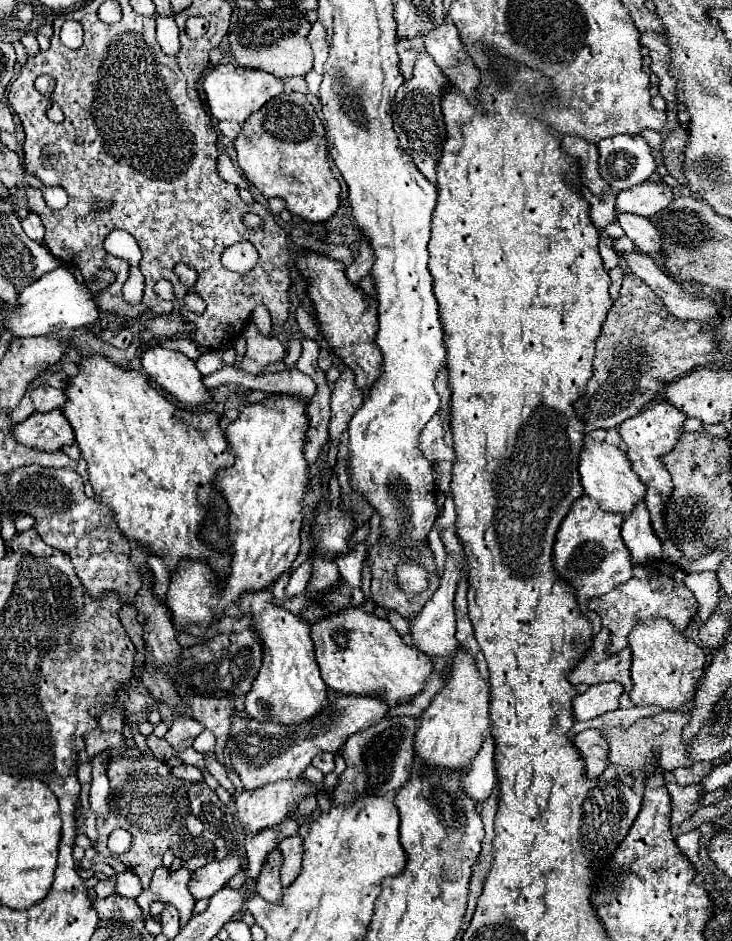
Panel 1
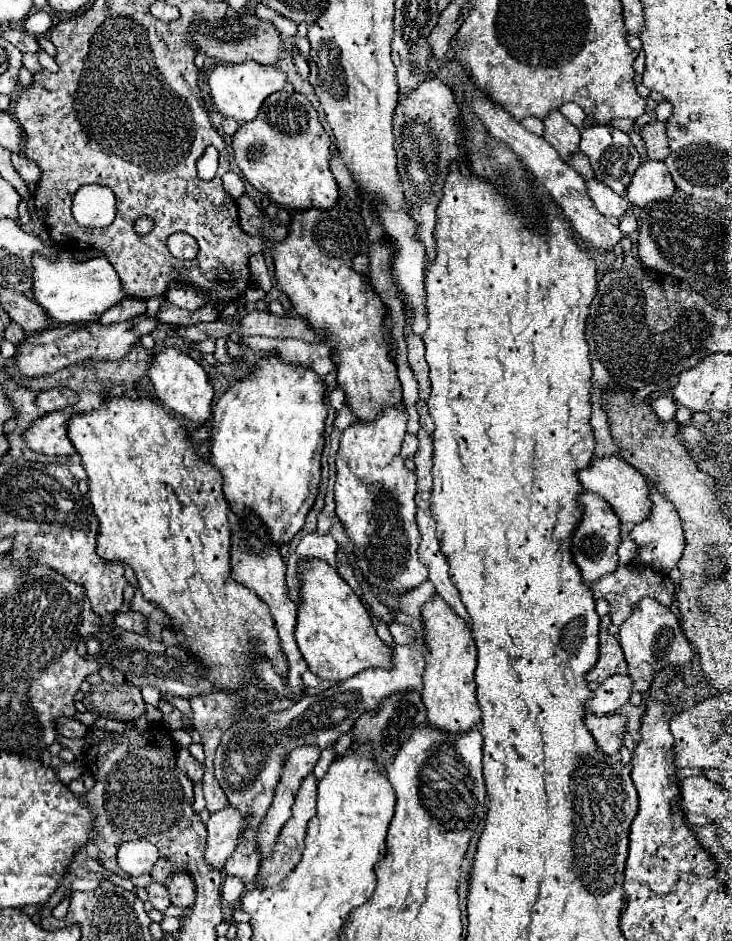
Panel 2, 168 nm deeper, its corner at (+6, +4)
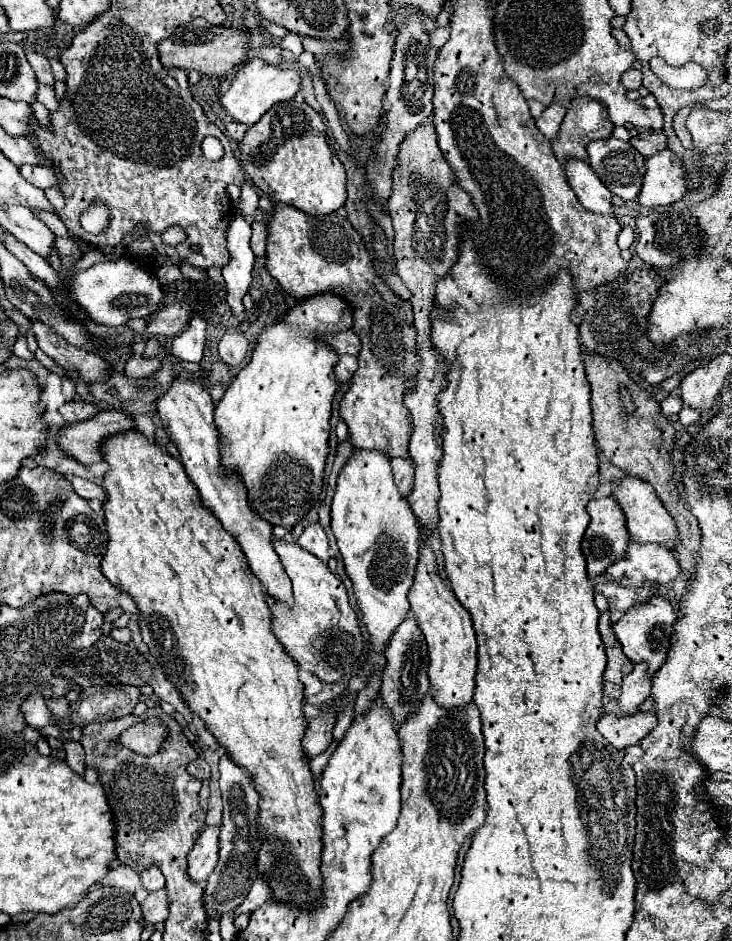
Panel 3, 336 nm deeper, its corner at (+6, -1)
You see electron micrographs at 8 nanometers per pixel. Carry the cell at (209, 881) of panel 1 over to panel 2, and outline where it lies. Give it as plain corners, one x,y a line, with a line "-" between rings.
177,872
167,888
173,906
191,906
195,902
195,880
189,872

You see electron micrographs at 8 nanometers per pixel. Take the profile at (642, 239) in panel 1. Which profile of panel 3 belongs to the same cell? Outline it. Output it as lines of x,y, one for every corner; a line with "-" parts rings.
567,161
563,165
565,173
567,173
567,183
571,185
571,189
575,191
579,203
599,215
611,215
611,197
613,193
603,185
603,181
599,181
599,177
595,177
595,173
591,173
589,165
585,161

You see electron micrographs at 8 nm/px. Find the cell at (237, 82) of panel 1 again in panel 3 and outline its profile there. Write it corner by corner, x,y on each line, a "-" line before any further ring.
255,57
239,67
239,73
233,77
233,83
225,95
221,95
221,105
229,117
239,123
255,125
275,103
289,101
301,89
301,75
295,69
279,69
265,63
261,57

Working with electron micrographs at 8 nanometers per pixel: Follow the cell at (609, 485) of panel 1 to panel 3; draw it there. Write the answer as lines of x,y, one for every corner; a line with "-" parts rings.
625,477
621,483
615,483
613,497
619,501
625,517
627,517
627,529
631,535
631,541
635,543
659,543
667,547
669,551
675,551
675,545
679,541
677,537
677,525
673,517
667,513
667,509
661,505
659,497
647,485
645,481
639,481
637,477

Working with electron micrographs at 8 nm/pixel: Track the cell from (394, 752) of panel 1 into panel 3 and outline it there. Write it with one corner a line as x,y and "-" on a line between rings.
409,615
397,627
385,651
385,657
387,657
387,667
381,675
381,699
385,701
387,707
391,707
397,725
401,725
411,713
415,713
415,709
419,707
419,699
423,699
431,691
429,677
427,677
427,669
429,669
427,643
413,615

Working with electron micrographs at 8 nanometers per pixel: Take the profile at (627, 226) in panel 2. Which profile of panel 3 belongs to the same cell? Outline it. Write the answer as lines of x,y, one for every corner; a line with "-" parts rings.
617,137
593,141
587,145
587,163
599,179
623,201
633,201
643,185
645,157
631,143

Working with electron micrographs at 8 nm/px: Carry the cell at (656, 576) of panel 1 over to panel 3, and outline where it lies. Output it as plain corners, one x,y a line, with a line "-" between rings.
607,581
607,583
597,585
595,591
597,593
603,593
605,599
609,601
611,621
619,621
629,607
633,607
637,603
643,603
649,597
653,597
655,595
655,587
657,585
643,585
639,589
625,589
625,587
615,585
613,581

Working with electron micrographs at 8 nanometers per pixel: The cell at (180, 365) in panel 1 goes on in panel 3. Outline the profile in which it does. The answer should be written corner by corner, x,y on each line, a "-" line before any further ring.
175,379
173,387
157,401
157,411
167,437
179,449
181,463
189,479
195,483
195,487
201,493
203,507
207,507
221,521
223,529
229,535
233,535
235,541
241,545
241,551
245,553
251,571
263,583
265,591
273,595
277,601
285,601
287,605
293,605
291,581
271,545
271,523
267,523
249,507
247,489
239,479
239,475
233,471
223,471
223,465
219,465
221,435
213,423
213,401
209,391
199,381

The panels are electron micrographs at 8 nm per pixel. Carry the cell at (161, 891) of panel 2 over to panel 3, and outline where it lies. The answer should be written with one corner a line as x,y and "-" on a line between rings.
151,865
141,873
141,883
147,891
159,891
165,887
165,877
157,865

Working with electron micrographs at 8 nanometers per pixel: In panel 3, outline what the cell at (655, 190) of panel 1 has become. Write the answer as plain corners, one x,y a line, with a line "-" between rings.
663,149
647,159
647,173
639,193
639,203
643,207
659,207
679,201
687,193
687,173
681,157

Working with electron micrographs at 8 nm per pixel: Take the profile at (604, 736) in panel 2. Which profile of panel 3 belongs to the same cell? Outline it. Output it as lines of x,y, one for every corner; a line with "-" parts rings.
637,711
633,715
603,715
597,729
617,749
637,745
653,727
657,717
653,711

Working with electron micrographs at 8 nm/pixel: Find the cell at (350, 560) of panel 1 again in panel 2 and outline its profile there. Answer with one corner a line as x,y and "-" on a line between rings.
305,534
301,538
301,544
297,546
297,558
299,560
323,560
327,562
331,568
337,568
337,544
333,540
333,536
325,534

